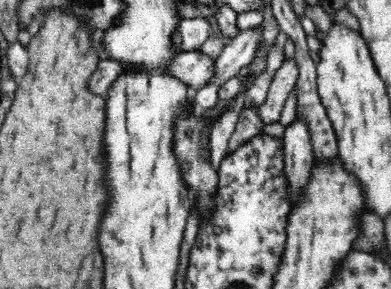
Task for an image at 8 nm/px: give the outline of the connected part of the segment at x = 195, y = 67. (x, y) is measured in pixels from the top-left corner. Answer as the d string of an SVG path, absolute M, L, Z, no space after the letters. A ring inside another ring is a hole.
M199 50L182 51L167 64L165 71L173 77L179 78L179 81L185 83L191 92L200 89L214 77L215 60L205 56Z

